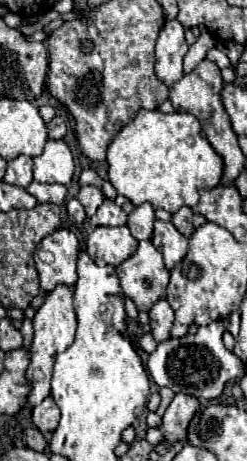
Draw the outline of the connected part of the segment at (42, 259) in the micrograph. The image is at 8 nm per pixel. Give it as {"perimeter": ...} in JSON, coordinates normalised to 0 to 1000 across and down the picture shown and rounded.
{"perimeter":[[[235,495],[219,499],[219,508],[170,516],[170,525],[146,534],[138,547],[170,633],[194,633],[235,616],[291,620],[316,607],[308,551],[316,551],[316,516],[275,495]]]}

